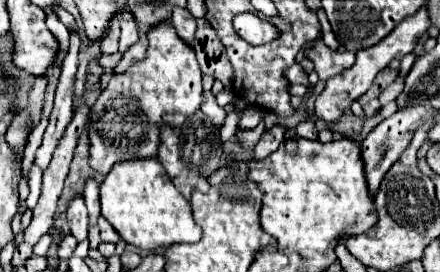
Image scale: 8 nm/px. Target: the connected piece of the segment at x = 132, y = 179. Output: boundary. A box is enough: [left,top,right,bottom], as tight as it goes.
[100,159,202,251]

